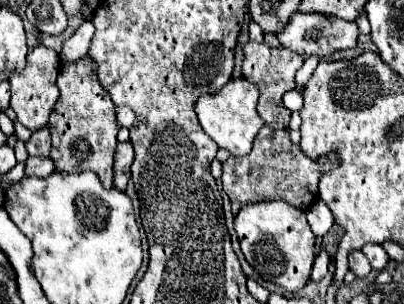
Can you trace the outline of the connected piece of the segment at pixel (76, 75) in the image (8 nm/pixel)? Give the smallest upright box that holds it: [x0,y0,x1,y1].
[49,56,119,186]

